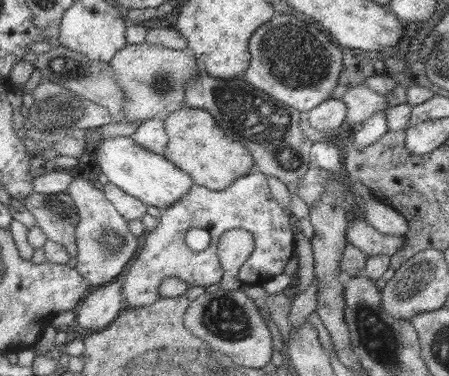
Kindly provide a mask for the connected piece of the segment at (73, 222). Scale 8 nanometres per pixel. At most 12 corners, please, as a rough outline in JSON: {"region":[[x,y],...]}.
{"region":[[69,192],[31,193],[23,205],[49,240],[78,252]]}

